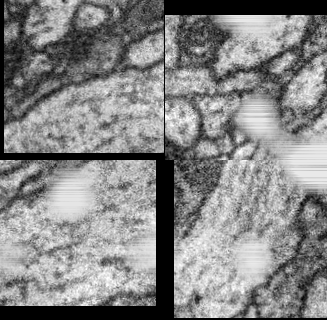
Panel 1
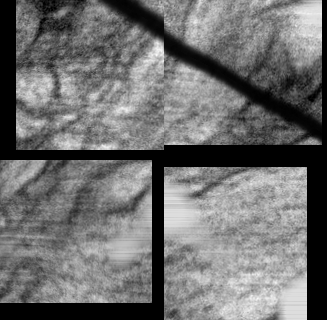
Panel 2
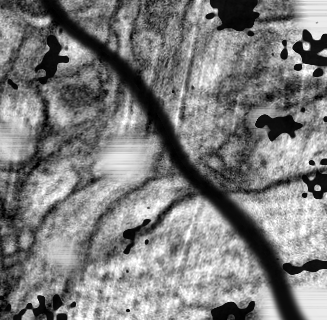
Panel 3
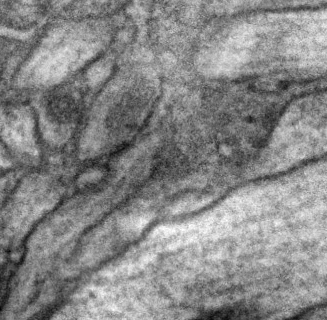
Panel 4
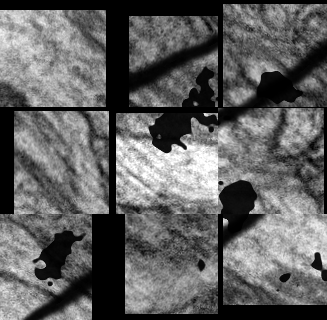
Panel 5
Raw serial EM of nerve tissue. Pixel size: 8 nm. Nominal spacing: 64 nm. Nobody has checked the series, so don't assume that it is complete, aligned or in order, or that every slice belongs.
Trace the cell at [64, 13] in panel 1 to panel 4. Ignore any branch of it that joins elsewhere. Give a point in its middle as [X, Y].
[38, 195]

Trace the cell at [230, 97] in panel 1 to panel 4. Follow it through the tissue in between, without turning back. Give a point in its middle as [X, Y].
[60, 112]

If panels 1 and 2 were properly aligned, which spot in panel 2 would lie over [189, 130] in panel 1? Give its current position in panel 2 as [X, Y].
[43, 88]

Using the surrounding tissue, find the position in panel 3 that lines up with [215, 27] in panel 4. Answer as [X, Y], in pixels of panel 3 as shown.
[196, 35]

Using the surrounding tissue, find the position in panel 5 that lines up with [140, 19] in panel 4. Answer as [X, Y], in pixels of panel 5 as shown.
[213, 238]

